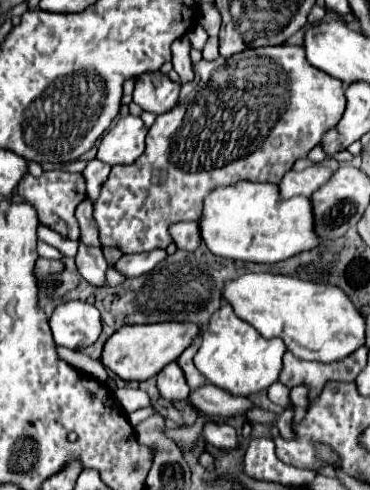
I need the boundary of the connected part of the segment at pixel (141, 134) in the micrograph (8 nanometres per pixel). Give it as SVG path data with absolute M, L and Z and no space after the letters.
M128 114L120 118L116 126L112 126L100 140L98 160L116 166L116 164L132 164L144 152L146 126L138 116Z

